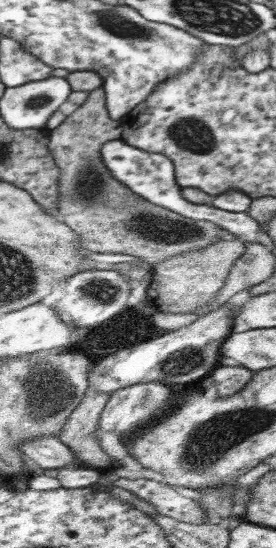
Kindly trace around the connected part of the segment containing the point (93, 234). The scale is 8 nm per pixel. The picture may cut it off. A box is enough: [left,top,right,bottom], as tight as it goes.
[49,86,236,265]

